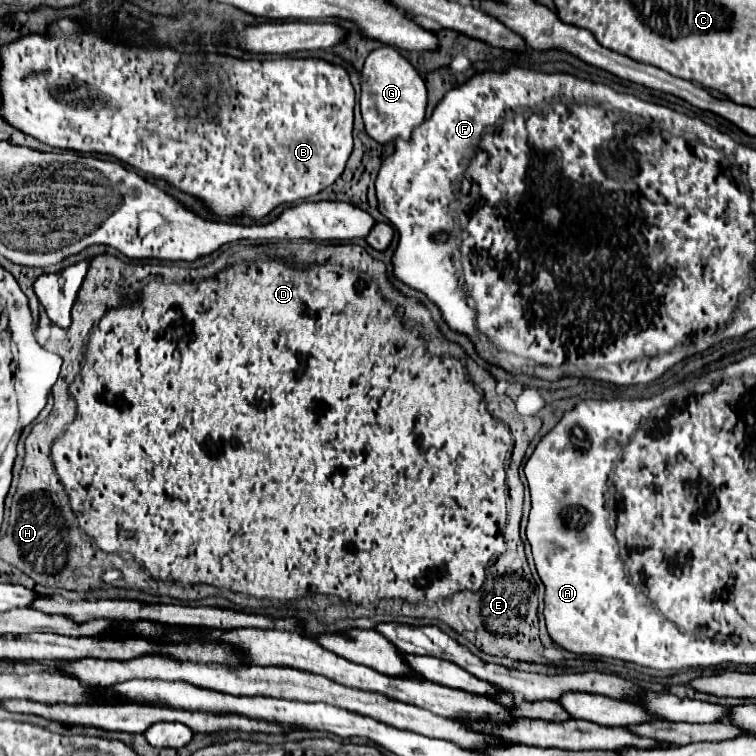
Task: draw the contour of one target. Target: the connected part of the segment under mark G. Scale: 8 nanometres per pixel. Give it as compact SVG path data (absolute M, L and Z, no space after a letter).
M381 46L373 50L361 70L361 116L365 122L365 132L379 144L395 142L397 138L411 140L413 128L425 120L427 90L423 78L415 68L393 48Z

